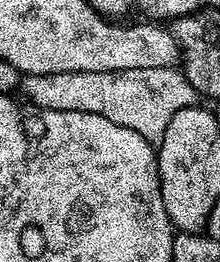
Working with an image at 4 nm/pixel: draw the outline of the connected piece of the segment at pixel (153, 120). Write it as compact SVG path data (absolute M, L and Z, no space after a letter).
M138 68L120 72L58 72L57 74L24 75L23 92L35 103L36 109L48 108L54 112L88 112L104 116L122 128L139 132L147 140L166 137L173 118L181 110L196 103L197 89L187 78L186 71L173 68Z

